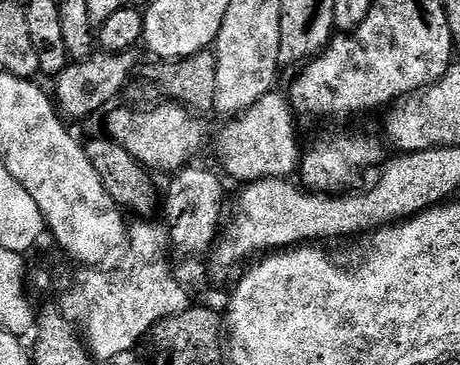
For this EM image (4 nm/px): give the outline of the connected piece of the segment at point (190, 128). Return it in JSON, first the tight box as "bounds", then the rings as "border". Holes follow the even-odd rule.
{"bounds":[104,103,205,175],"border":[[[157,103],[152,107],[128,107],[108,110],[104,132],[150,171],[162,169],[172,175],[194,160],[205,141],[205,125],[200,116],[194,115],[186,106],[176,103]],[[193,116],[193,117],[192,117]]]}

